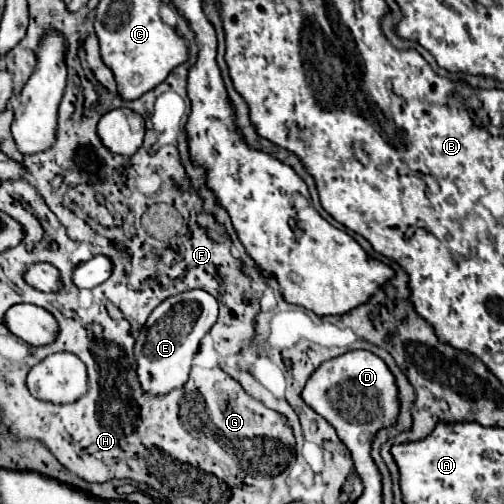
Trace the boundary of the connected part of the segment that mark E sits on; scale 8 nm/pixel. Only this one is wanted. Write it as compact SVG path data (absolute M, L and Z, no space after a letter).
M191 289L167 297L147 319L141 335L137 337L137 377L141 387L153 395L165 395L171 389L181 387L191 369L193 355L199 349L199 341L217 321L217 299L203 289Z

